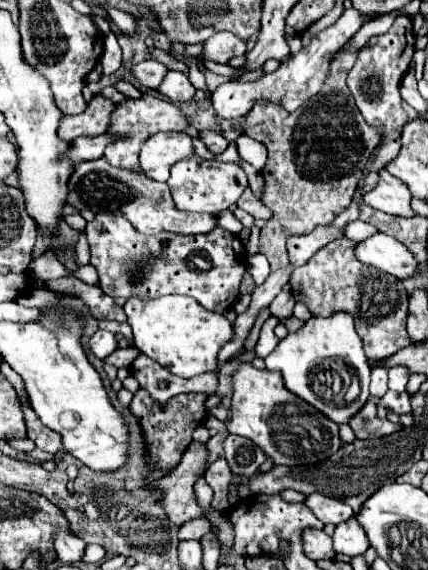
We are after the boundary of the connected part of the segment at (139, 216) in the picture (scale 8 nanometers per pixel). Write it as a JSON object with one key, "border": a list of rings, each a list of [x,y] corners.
{"border":[[[102,158],[74,166],[72,176],[68,178],[66,204],[74,206],[76,210],[92,210],[94,214],[112,212],[114,216],[124,216],[140,234],[146,236],[162,230],[172,230],[178,234],[204,234],[216,226],[214,214],[180,212],[172,202],[168,184],[154,182],[144,174],[136,174],[132,170],[114,168]]]}

